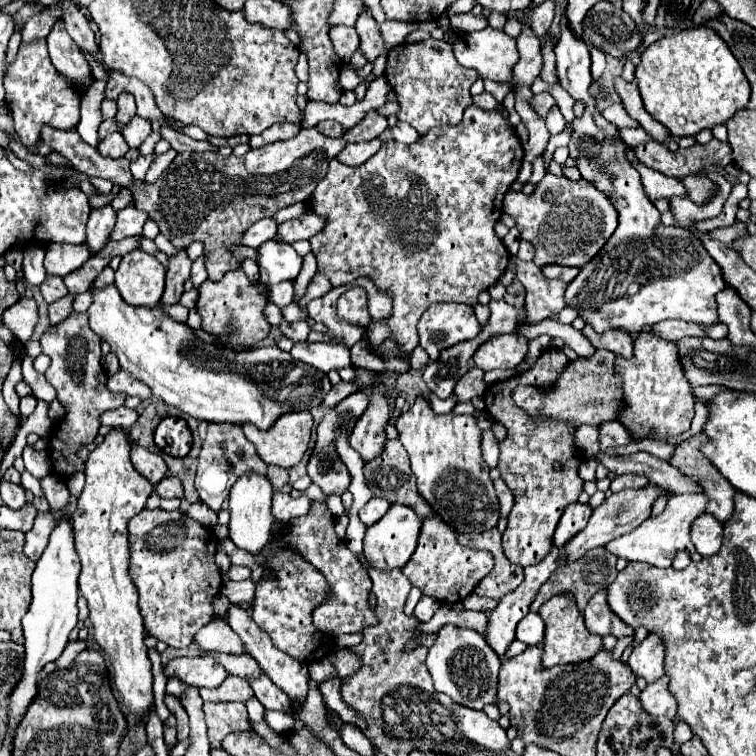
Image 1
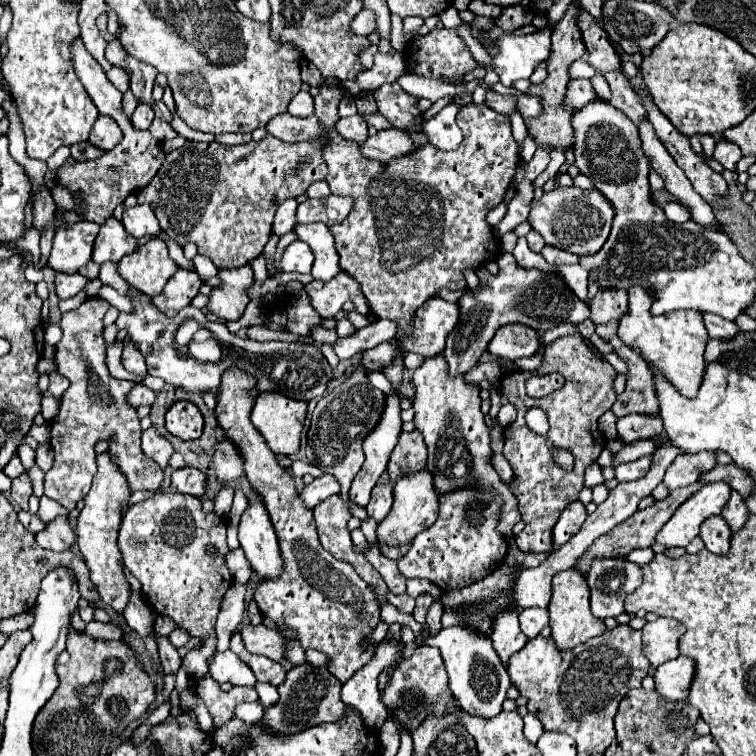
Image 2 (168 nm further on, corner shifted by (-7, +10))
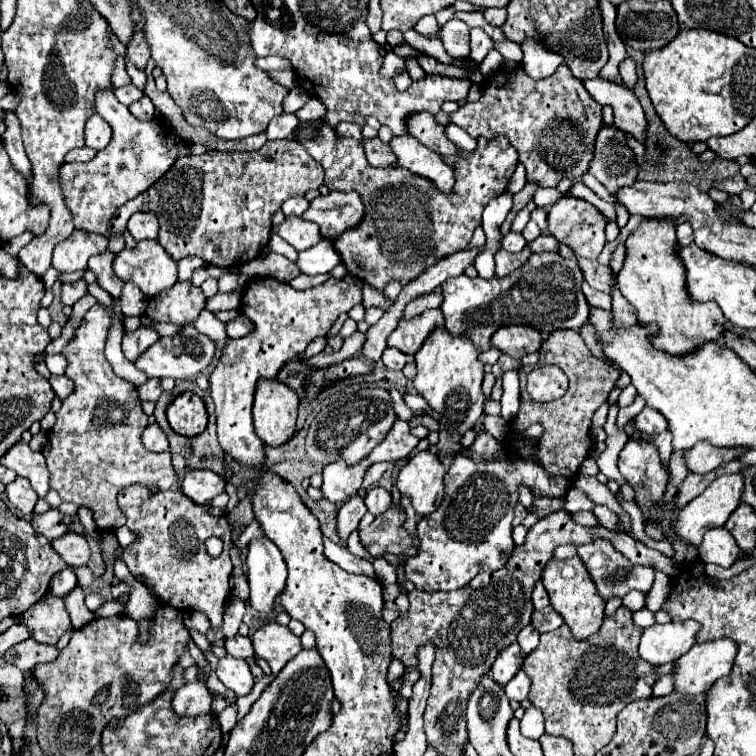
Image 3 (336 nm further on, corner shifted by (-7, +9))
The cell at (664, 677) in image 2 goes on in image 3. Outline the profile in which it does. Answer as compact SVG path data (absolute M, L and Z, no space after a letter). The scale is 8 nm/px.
M726 637L708 643L696 643L676 661L676 691L692 695L708 691L716 679L730 673L736 653L738 645Z

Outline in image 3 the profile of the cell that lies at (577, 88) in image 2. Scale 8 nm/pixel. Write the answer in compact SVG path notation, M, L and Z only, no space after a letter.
M588 79L584 81L584 87L594 97L594 101L598 101L600 105L610 105L614 109L614 123L618 129L624 129L626 133L632 133L638 141L644 141L646 117L632 91L616 81L604 79Z

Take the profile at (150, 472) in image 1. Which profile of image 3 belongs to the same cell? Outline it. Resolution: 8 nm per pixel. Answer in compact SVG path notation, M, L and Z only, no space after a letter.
M152 423L152 425L148 425L144 429L142 441L144 441L144 445L146 445L148 451L156 451L156 453L168 451L168 439L166 439L164 431L158 427L158 423Z

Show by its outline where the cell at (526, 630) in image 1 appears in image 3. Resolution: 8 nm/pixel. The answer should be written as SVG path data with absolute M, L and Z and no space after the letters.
M532 625L524 627L524 629L518 633L518 645L520 645L520 649L522 649L524 655L528 655L528 653L532 653L532 651L536 649L538 637L540 637L540 633L538 633Z

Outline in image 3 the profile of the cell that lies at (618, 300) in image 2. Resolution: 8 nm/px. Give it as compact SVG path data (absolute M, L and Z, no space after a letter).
M574 255L582 273L584 273L584 279L588 281L588 285L592 289L598 289L598 291L606 291L610 293L610 287L612 287L612 273L610 273L610 267L608 265L600 265L598 261L588 261L586 257L580 257L580 255Z

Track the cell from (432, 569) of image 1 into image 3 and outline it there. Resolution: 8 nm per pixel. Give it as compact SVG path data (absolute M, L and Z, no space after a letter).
M456 455L446 477L446 493L440 503L440 507L430 513L428 517L422 517L418 521L418 537L420 537L420 551L416 557L406 559L404 573L406 579L416 585L416 589L422 591L454 591L462 585L468 585L480 571L496 571L502 569L508 557L514 549L512 539L512 519L514 519L514 507L518 503L518 487L526 485L532 495L544 493L546 497L560 497L560 493L566 493L570 485L564 485L564 477L560 481L552 481L536 461L524 461L524 457L504 457L500 461L470 461L466 455Z

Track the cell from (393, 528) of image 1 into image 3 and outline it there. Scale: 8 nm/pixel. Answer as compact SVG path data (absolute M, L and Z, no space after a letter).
M420 451L402 467L398 475L398 489L412 497L416 513L430 515L442 501L444 475L446 467L442 461L430 451Z

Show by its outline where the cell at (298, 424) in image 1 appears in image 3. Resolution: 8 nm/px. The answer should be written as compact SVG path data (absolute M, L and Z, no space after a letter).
M260 379L254 395L256 435L272 447L292 439L300 397L276 379Z

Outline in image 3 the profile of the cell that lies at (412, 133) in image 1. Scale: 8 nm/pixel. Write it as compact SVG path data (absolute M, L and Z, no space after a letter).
M448 125L446 127L448 139L462 151L462 153L472 153L476 149L476 139L472 139L466 131L462 131L458 125Z

